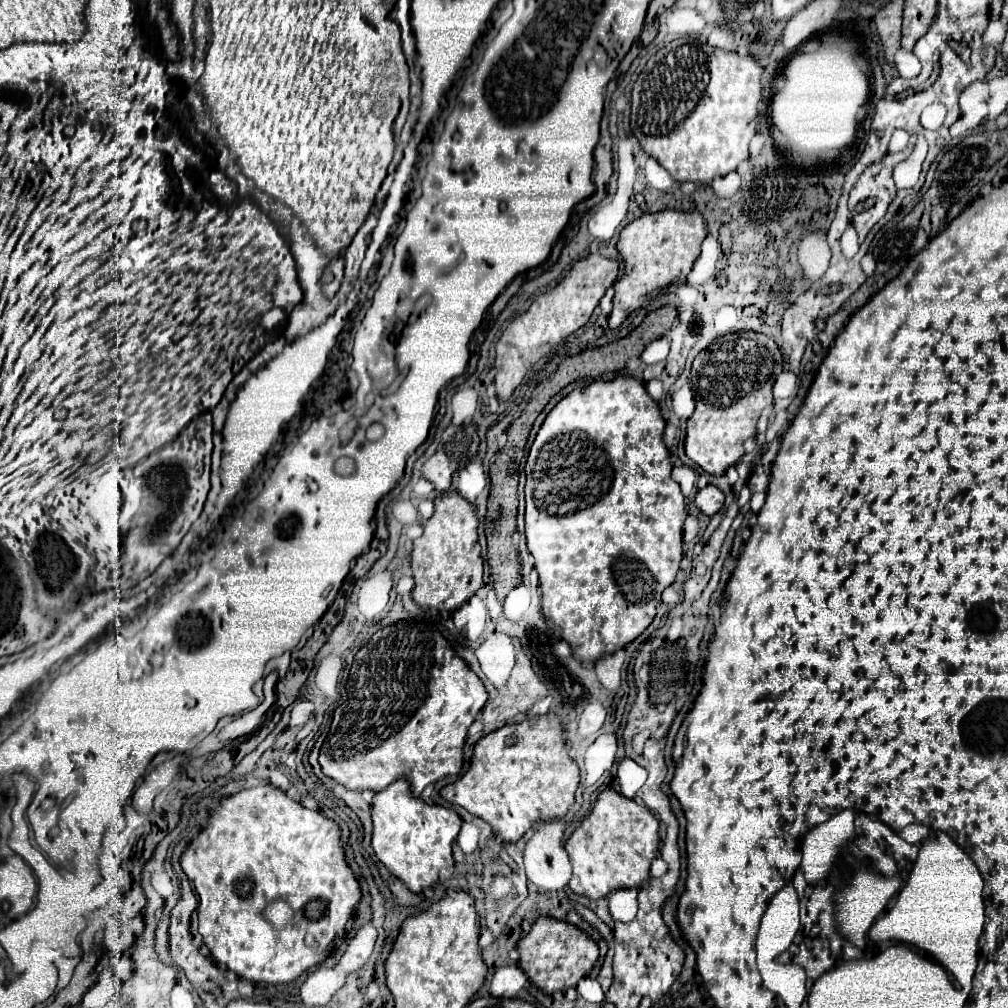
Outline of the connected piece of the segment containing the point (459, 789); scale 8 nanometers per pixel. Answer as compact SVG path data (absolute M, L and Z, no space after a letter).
M546 713L540 717L530 717L520 723L506 723L494 733L484 735L474 747L470 769L458 781L446 785L442 789L442 797L482 817L486 823L494 827L494 833L500 835L506 843L516 843L536 821L562 819L568 813L570 805L574 803L578 781L580 771L576 761L568 755L562 723L556 715Z

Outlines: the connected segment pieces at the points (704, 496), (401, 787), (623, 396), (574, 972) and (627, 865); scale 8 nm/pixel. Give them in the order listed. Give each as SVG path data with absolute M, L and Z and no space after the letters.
M708 485L708 487L704 487L704 489L700 489L700 491L696 493L694 503L696 503L696 507L698 507L704 515L710 517L710 515L718 513L718 511L724 507L724 493L722 493L718 487Z
M398 779L374 795L372 823L372 847L376 857L390 869L392 875L404 881L410 891L422 893L438 881L440 869L454 865L452 843L456 841L462 825L460 815L452 809L428 805L422 799L416 799L406 779Z
M614 377L610 381L594 381L588 387L576 387L568 393L544 419L526 461L526 543L528 551L536 559L536 571L540 575L542 587L542 613L558 629L564 641L568 641L574 657L594 663L600 655L622 649L626 643L634 641L654 619L656 607L660 605L662 591L674 583L682 559L682 527L686 519L686 503L680 485L672 481L672 461L668 449L662 441L664 419L660 405L648 395L642 379L636 377Z
M538 917L530 933L518 941L516 949L520 953L518 965L528 975L528 979L544 993L576 987L578 981L586 977L598 961L598 945L578 927L554 917Z
M604 789L596 799L590 817L586 817L582 821L582 825L566 841L566 851L572 859L570 889L578 895L588 897L588 899L600 899L600 897L606 897L610 891L616 891L616 889L640 887L648 879L650 863L654 861L654 857L658 853L658 845L660 845L660 833L658 831L660 831L658 819L644 805L636 803L634 799L622 797L614 789Z

